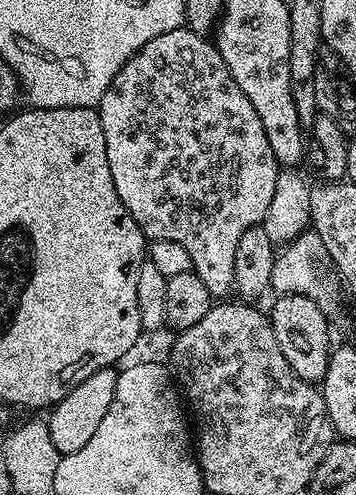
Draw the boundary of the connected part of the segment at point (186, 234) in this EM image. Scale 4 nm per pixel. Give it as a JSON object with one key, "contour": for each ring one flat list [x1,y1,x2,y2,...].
{"contour":[[185,25,171,29,171,33,159,33,159,37,147,41,147,45,143,45,143,49,136,51,127,61,127,65,119,69,107,93,101,98,99,114,103,125,103,141,107,141,107,165,111,165,111,181,115,181,115,193,119,193,131,217,135,217,146,240,162,239,183,245,183,249,187,249,191,257,194,273,199,277,199,281,203,281,203,285,207,285,209,292,215,297,232,296,235,281,235,249,239,246,239,237,243,237,247,229,264,224,267,205,271,205,271,197,275,197,275,177,279,166,275,154,271,151,270,142,267,141,259,113,247,99,246,93,243,93,236,84,216,46,206,36,197,35]]}

